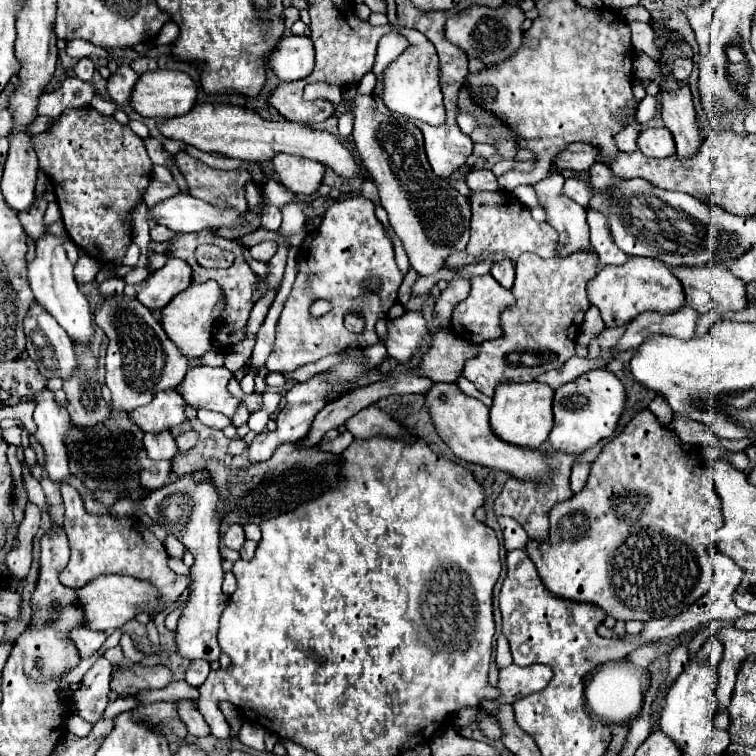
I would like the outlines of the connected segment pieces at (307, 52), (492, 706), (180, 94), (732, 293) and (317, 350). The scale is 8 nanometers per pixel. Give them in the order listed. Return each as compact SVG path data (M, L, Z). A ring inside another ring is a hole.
M308 36L282 38L270 58L270 66L284 82L308 78L314 68L314 44Z
M512 664L508 668L502 668L500 676L498 676L498 684L496 684L496 688L500 690L500 696L494 700L484 698L480 702L480 708L486 714L496 716L500 704L514 704L518 698L544 690L544 686L548 686L550 678L552 678L552 670L542 664L534 664L528 668L520 668L520 666Z
M154 70L154 72L144 72L136 86L132 88L132 108L140 116L150 116L150 118L174 118L182 116L196 104L196 94L198 86L196 82L180 70Z
M676 266L670 268L672 274L680 280L686 296L686 304L694 308L696 312L716 312L724 314L730 310L740 310L744 308L744 282L738 280L728 268L720 266Z
M348 196L332 204L318 230L306 234L298 254L300 272L276 324L276 342L266 360L266 368L272 372L294 372L324 356L340 354L346 346L366 348L376 344L378 336L374 326L380 318L386 318L390 306L398 300L398 288L404 278L396 266L392 242L374 214L374 202L364 196ZM374 276L382 280L382 290L378 294L364 294L360 282ZM318 298L330 300L332 310L322 318L312 320L308 308ZM354 306L362 306L364 310L366 330L362 334L352 334L344 328L344 314Z

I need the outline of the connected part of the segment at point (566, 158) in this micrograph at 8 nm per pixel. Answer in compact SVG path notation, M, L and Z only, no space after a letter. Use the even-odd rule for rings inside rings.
M578 142L578 144L568 144L568 148L564 148L560 154L556 154L554 158L554 168L558 172L564 172L564 170L586 170L590 168L598 158L598 150L590 144L584 144L584 142Z

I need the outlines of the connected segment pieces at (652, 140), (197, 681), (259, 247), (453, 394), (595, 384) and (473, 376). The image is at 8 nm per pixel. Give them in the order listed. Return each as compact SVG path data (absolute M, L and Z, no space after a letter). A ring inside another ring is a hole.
M646 128L638 136L638 148L650 158L668 158L676 152L674 138L668 128Z
M204 660L192 662L192 664L190 664L190 668L188 668L188 672L186 672L186 682L198 688L198 686L202 686L202 684L204 684L204 680L208 678L208 672L210 672L208 662L204 662Z
M268 240L268 242L260 242L256 246L252 246L252 256L256 260L262 260L262 262L268 262L276 252L276 242L274 240Z
M434 382L424 394L424 402L426 402L428 414L432 418L432 424L438 432L438 436L450 446L450 450L460 460L496 468L502 472L510 472L514 478L520 478L520 480L542 480L544 476L550 474L550 458L542 450L528 450L528 448L520 448L520 446L502 442L490 430L490 424L488 424L490 408L484 406L480 400L466 396L458 388L458 384Z
M606 368L590 370L578 376L578 380L560 386L554 392L554 428L548 438L552 448L582 454L586 448L596 446L602 438L610 438L624 410L624 402L626 392L622 382Z
M576 252L568 258L522 254L516 260L516 282L512 288L516 304L502 312L502 336L480 344L480 354L464 366L464 378L482 394L494 396L500 384L532 382L538 374L564 366L564 362L574 356L576 338L584 314L590 308L586 284L596 272L596 252Z

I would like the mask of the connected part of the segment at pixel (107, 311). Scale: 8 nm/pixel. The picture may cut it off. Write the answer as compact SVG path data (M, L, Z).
M126 294L106 296L94 310L94 324L100 326L108 338L106 348L106 386L112 392L112 408L128 412L144 406L152 396L164 388L176 388L188 370L188 358L180 356L168 340L160 322L150 308Z

